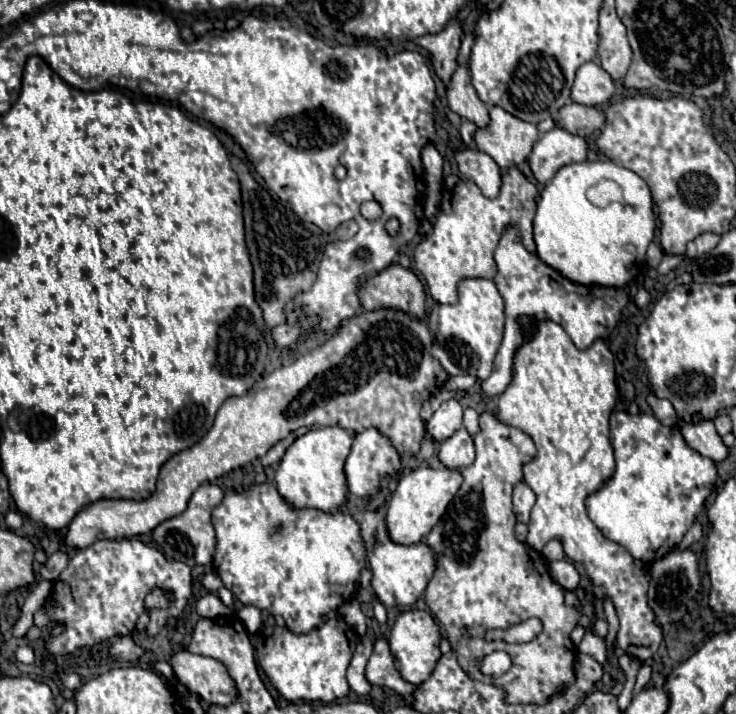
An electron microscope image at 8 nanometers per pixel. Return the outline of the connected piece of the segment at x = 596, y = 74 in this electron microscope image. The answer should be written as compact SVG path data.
M587 62L577 70L577 78L571 90L573 102L585 106L605 104L615 94L613 78L595 62Z

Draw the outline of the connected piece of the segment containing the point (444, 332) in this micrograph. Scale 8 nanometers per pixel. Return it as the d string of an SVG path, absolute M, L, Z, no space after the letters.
M469 278L459 284L459 302L453 306L435 306L429 312L429 330L433 334L433 356L441 362L441 366L449 372L449 376L457 374L473 374L479 380L485 380L493 370L495 354L503 340L503 326L505 326L505 308L503 298L493 280L485 278Z

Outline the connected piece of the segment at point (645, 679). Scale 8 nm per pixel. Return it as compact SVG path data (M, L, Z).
M641 666L639 674L637 674L637 680L635 680L635 690L633 692L641 692L649 684L649 678L651 678L651 668L649 666Z

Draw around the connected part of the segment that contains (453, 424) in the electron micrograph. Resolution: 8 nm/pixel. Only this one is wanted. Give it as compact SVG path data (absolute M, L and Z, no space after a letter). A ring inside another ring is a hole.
M447 400L427 422L427 432L433 436L435 442L443 442L449 436L453 436L453 432L457 432L457 428L461 426L463 426L461 404L457 400Z

